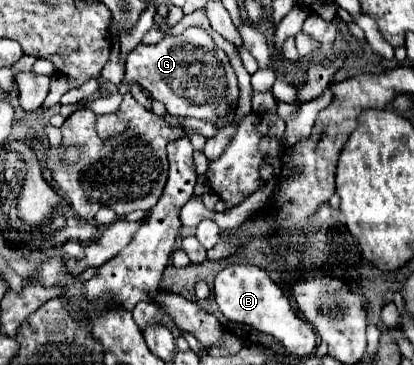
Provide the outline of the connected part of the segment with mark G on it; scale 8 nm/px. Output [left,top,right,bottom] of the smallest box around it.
[124,27,238,123]

